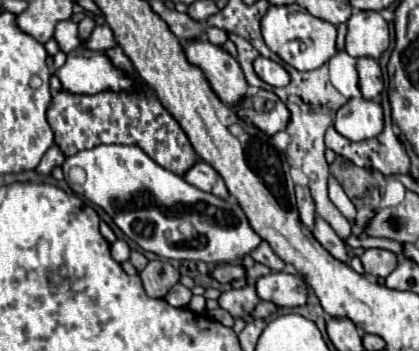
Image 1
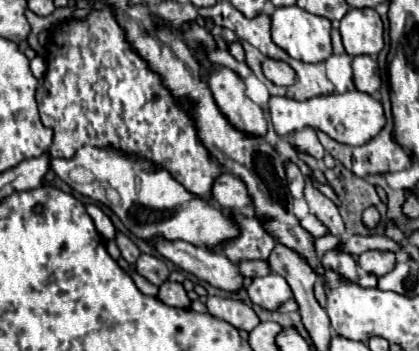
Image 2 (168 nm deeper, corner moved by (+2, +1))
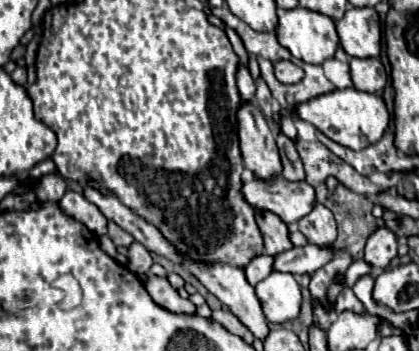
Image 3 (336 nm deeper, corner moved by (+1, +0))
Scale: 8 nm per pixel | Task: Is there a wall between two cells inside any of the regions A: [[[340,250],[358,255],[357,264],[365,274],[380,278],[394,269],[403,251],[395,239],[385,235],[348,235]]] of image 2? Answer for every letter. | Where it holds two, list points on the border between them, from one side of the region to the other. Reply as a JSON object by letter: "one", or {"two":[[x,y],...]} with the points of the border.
{"A":{"two":[[358,255],[366,250],[377,249],[388,250],[398,256]]}}

